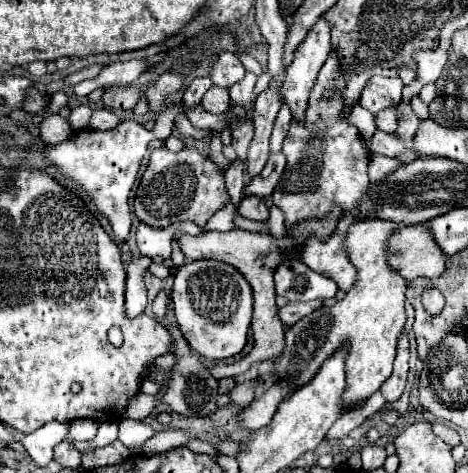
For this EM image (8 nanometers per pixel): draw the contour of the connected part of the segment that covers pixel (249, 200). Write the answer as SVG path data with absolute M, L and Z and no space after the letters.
M244 196L238 204L238 214L242 218L250 218L250 220L258 220L258 222L266 222L270 216L270 212L260 196Z

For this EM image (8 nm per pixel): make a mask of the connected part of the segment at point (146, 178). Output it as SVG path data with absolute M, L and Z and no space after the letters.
M158 148L152 152L150 164L136 190L134 212L140 222L154 228L166 228L182 220L190 220L204 228L216 210L230 203L224 186L224 172L210 158L202 156L194 148L184 148L176 154L166 148Z

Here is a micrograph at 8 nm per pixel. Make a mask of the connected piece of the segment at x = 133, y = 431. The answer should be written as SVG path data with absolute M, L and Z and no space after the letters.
M120 418L118 420L118 440L135 454L140 450L142 442L146 442L154 430L144 424L142 420L132 420L132 418Z

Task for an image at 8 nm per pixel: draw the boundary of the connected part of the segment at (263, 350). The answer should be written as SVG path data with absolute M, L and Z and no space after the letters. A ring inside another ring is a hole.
M334 212L334 216L330 216L330 220L326 220L326 224L302 224L302 228L294 228L294 238L286 236L282 242L276 242L270 234L254 234L254 232L244 232L244 230L228 230L228 232L200 232L198 236L190 236L190 234L178 234L174 236L174 242L180 244L180 250L184 252L184 256L188 260L198 260L198 258L212 258L212 260L220 260L226 262L234 268L238 268L244 278L248 280L248 284L252 286L254 292L254 316L252 316L252 336L254 336L254 346L243 359L232 364L216 364L210 369L210 373L217 380L224 377L236 377L250 368L254 362L276 362L282 352L284 352L284 326L278 318L278 308L274 302L274 270L278 268L278 264L286 262L296 244L300 244L302 234L306 236L306 232L318 232L318 236L326 236L326 232L334 230L334 220L338 220L338 212ZM282 250L288 250L288 256L282 256Z

